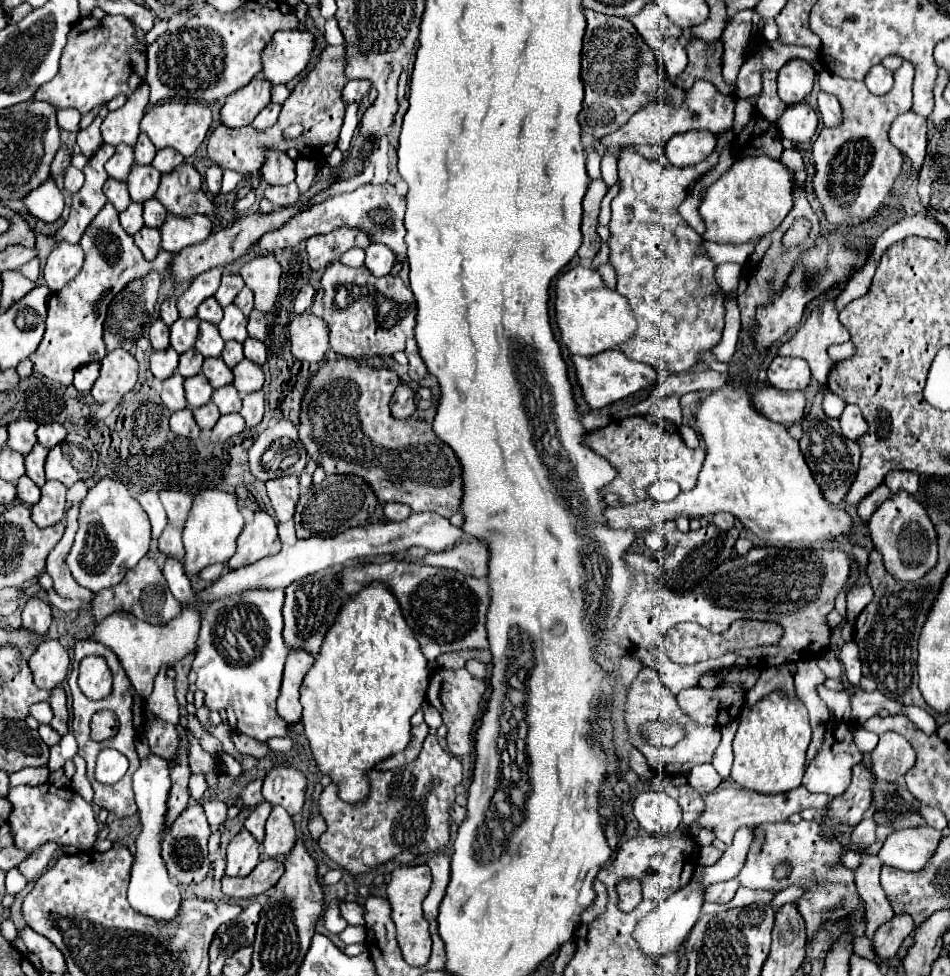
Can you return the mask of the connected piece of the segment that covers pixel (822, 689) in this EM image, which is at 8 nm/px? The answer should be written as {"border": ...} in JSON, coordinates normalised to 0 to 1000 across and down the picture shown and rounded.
{"border":[[[863,701],[860,705],[861,712],[869,723],[880,732],[882,738],[895,738],[897,734],[897,721],[895,721],[895,713],[893,709],[878,709],[878,707],[872,707],[867,701]]]}

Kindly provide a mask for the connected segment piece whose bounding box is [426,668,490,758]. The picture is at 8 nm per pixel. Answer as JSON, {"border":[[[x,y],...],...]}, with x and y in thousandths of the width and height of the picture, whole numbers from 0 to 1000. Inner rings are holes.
{"border":[[[491,684],[486,686],[459,686],[455,690],[451,707],[448,708],[451,719],[457,723],[464,732],[465,739],[472,744],[472,768],[486,777],[497,773],[497,748],[505,732],[509,730],[509,723],[516,715],[516,705],[509,697],[501,697]],[[458,705],[463,705],[462,710],[458,713]]]}

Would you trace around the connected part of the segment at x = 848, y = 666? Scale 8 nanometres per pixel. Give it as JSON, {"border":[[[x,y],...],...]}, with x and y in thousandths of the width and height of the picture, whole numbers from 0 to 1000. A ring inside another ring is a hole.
{"border":[[[888,658],[888,662],[884,664],[884,678],[888,682],[888,691],[893,695],[893,699],[897,703],[903,703],[903,697],[907,693],[905,689],[905,670],[903,670],[903,662],[899,658]]]}

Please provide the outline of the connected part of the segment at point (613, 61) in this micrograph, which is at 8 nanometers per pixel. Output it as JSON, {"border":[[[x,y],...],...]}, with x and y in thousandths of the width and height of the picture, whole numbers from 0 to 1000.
{"border":[[[615,10],[617,33],[613,47],[613,84],[615,84],[615,105],[611,115],[611,129],[615,137],[627,143],[653,133],[667,115],[684,105],[699,105],[705,109],[718,109],[722,102],[720,90],[712,88],[707,82],[693,76],[693,66],[676,41],[672,31],[659,20],[648,16],[634,16],[625,10]]]}

